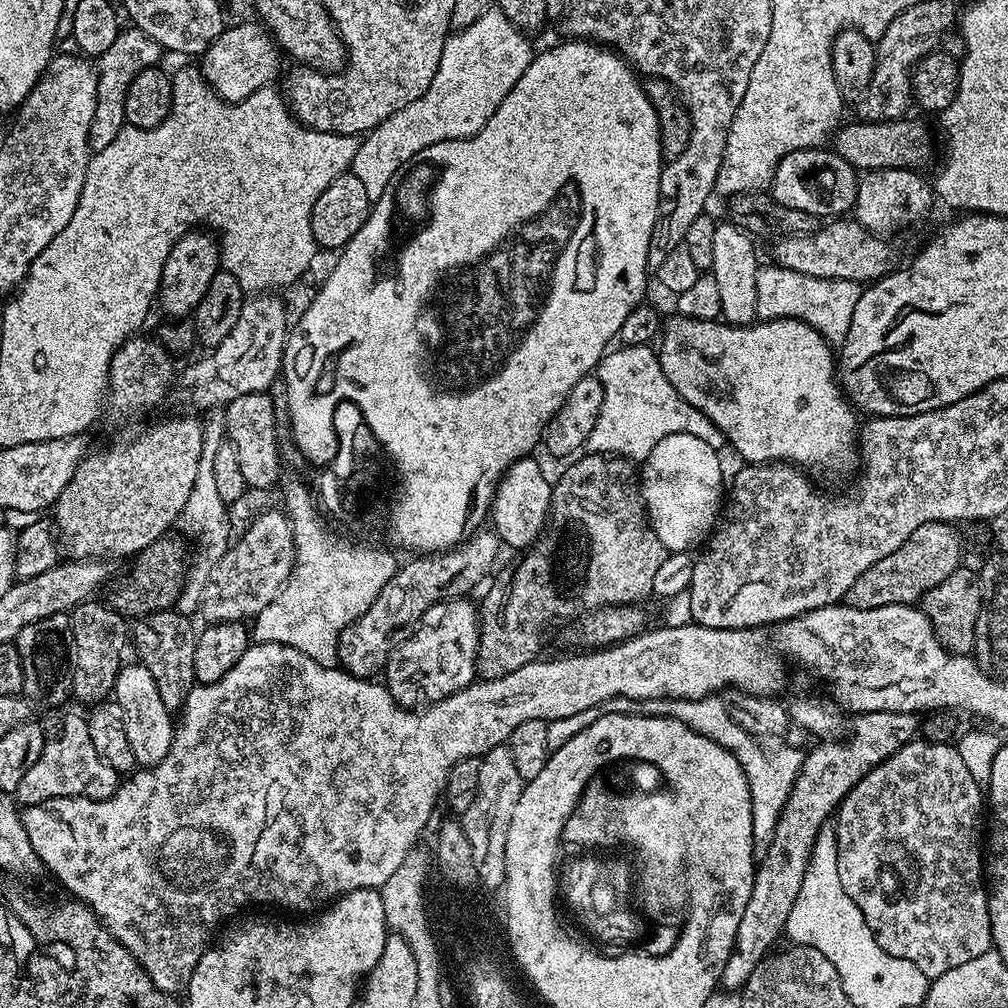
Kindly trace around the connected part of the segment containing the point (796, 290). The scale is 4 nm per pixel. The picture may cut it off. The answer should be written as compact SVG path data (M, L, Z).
M761 267L757 274L757 317L764 322L801 320L818 330L829 345L843 344L850 330L850 318L854 318L854 306L858 306L861 285L854 280L819 280L789 268L771 267Z

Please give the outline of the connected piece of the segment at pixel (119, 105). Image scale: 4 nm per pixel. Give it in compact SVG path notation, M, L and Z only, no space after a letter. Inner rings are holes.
M128 26L120 31L118 38L114 38L110 50L106 50L106 54L95 61L98 92L94 102L94 122L90 122L88 135L88 147L92 152L106 150L106 146L110 146L110 142L114 142L114 138L118 138L118 134L126 127L126 90L142 69L154 68L161 63L160 55L162 49L158 42L151 40L140 28Z

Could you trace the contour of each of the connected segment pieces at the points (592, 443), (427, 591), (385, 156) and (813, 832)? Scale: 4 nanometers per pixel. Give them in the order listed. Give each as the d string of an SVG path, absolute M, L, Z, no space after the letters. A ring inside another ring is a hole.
M649 345L613 347L600 359L594 375L602 382L604 397L598 422L594 422L594 430L590 430L590 438L583 446L585 453L625 456L630 461L642 462L670 434L694 434L694 438L702 438L702 442L717 449L725 443L714 422L674 390L662 370L659 355Z
M484 531L469 535L463 544L458 544L447 552L420 554L412 558L416 560L409 564L401 563L394 578L386 582L382 594L374 598L370 610L366 610L362 618L358 618L340 632L336 643L339 667L352 676L375 677L388 663L392 651L411 636L413 628L420 623L422 614L426 614L430 606L443 600L467 597L472 594L468 592L474 591L480 583L483 585L493 575L497 567L496 555L502 549L502 541L495 531Z
M495 6L484 12L478 22L470 22L470 26L449 35L438 62L438 74L434 74L426 94L390 114L386 122L360 140L350 171L362 182L370 199L375 202L382 198L382 190L386 190L392 175L414 154L426 150L426 146L447 140L469 140L490 122L494 110L502 106L502 98L514 90L514 82L530 66L534 48L528 45L528 40Z
M882 710L859 713L853 720L856 721L853 724L851 721L850 731L843 738L817 743L820 745L805 755L804 765L800 767L798 778L780 812L774 838L766 854L759 857L754 886L750 890L750 902L746 902L746 910L742 910L742 922L738 922L732 953L724 973L720 975L723 987L743 989L750 974L754 974L758 962L762 962L777 947L776 939L785 935L784 927L790 918L794 898L798 898L798 890L802 887L802 878L806 874L808 859L818 834L833 819L840 803L848 797L848 791L870 769L888 760L904 744L912 743L920 731L921 717L915 712Z

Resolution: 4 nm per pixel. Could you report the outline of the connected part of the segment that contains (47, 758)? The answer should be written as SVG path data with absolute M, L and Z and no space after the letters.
M68 716L60 724L60 733L56 737L45 739L42 754L38 762L26 770L22 782L18 782L14 793L17 805L41 804L50 798L63 796L81 796L91 800L105 800L116 792L122 783L121 777L94 750L94 741L90 739L87 719L81 716Z

